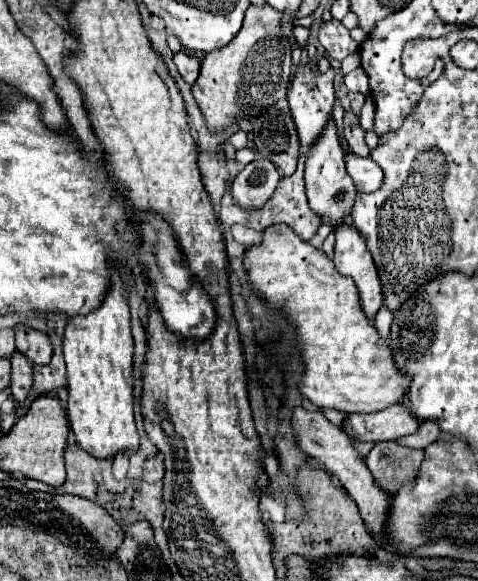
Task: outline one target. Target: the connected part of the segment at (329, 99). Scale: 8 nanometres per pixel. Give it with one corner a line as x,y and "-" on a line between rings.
302,70
292,78
292,88
288,90
288,106
300,136
300,150
302,154
308,154
310,148
314,146
314,142
318,142
318,138
322,136
326,124
332,120
332,110
336,104
336,96
334,96
334,70
328,70
326,74
314,72
314,70

